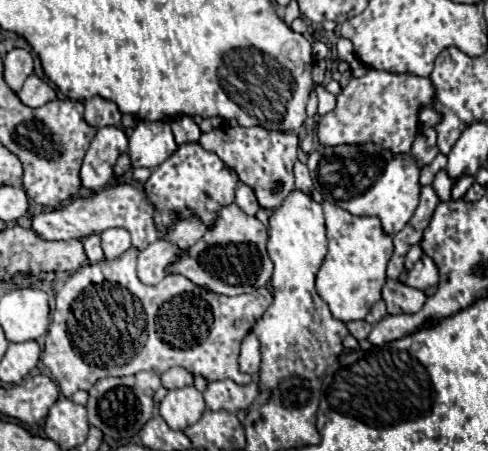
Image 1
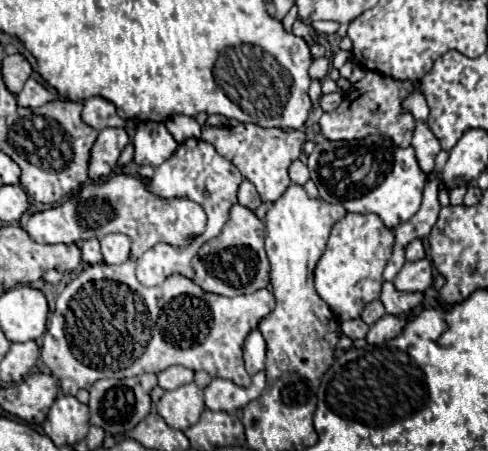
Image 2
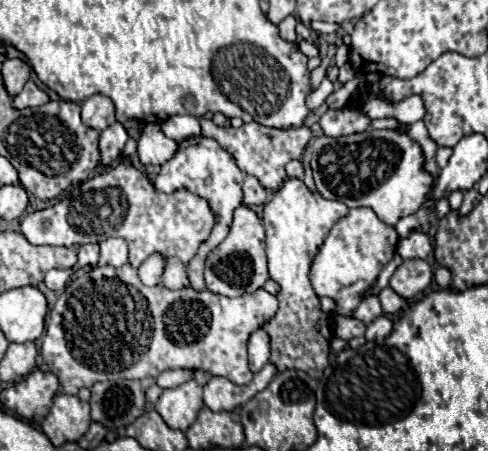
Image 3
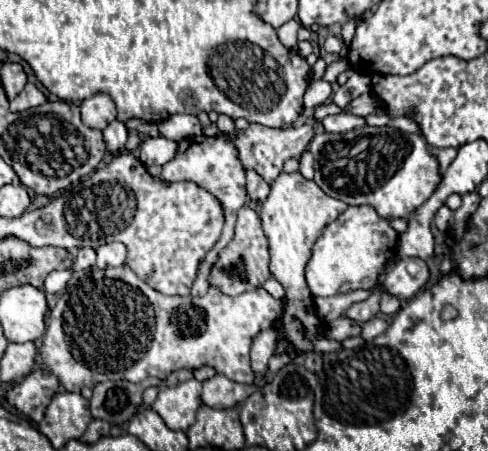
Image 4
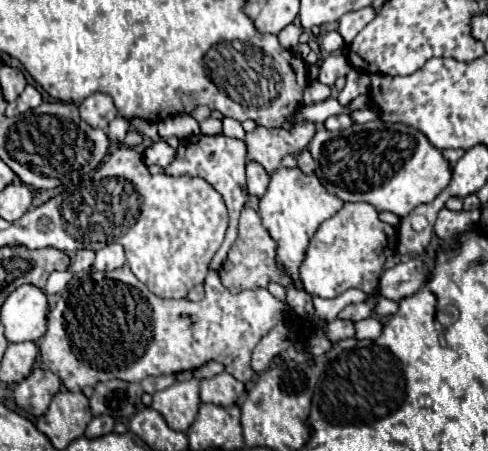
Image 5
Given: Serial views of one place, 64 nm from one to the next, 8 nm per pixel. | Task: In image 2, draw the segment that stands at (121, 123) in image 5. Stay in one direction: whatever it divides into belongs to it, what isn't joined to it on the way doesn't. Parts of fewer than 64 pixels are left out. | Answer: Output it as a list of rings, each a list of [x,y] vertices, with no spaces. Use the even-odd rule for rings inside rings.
[[[124,128],[100,130],[100,134],[92,146],[92,152],[90,152],[88,178],[92,182],[100,182],[100,180],[108,178],[114,172],[116,160],[128,142],[130,142],[130,138]]]

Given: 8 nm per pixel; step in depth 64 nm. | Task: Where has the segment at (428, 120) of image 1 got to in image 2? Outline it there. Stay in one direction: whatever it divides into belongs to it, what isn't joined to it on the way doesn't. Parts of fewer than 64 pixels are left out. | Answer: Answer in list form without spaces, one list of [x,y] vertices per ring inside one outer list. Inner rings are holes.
[[[418,92],[406,98],[406,102],[404,102],[404,110],[412,112],[412,116],[414,116],[416,120],[420,120],[420,122],[426,122],[426,120],[428,120],[428,114],[430,114],[424,96],[418,94]]]

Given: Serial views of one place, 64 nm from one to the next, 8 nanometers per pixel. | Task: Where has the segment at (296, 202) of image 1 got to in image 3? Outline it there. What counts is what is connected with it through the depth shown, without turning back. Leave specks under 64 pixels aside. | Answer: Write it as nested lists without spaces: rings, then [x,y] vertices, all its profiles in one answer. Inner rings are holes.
[[[286,180],[274,198],[264,206],[266,228],[266,254],[270,266],[270,278],[280,286],[276,298],[280,302],[278,312],[268,320],[262,330],[270,336],[270,362],[278,372],[284,368],[296,368],[308,372],[318,380],[330,362],[332,340],[332,316],[322,310],[320,298],[310,284],[310,264],[328,236],[332,224],[348,214],[348,208],[336,200],[324,200],[318,192],[310,192],[302,180]]]

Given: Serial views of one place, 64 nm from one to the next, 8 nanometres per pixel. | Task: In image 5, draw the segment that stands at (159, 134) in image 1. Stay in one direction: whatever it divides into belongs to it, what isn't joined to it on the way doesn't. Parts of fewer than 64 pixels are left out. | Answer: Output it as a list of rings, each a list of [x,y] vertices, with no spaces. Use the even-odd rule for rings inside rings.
[[[164,140],[160,142],[154,142],[152,146],[148,146],[144,150],[144,162],[150,166],[150,164],[158,164],[162,168],[166,168],[174,158],[174,152],[172,152],[172,146]]]

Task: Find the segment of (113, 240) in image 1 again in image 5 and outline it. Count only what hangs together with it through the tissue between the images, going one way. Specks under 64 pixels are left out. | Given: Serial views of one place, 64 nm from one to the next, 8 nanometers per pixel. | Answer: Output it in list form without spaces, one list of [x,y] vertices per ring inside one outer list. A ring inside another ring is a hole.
[[[108,244],[96,250],[96,262],[94,262],[96,270],[114,270],[120,268],[122,264],[126,264],[126,256],[120,244]]]

